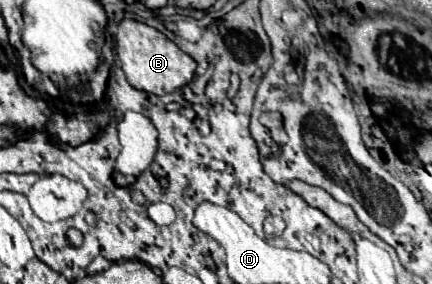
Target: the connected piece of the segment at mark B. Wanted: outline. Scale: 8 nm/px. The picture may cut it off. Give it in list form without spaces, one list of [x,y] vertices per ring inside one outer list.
[[[137,20],[119,22],[117,34],[115,34],[115,52],[117,52],[117,58],[121,60],[121,68],[129,84],[137,90],[157,94],[157,96],[175,92],[177,88],[183,88],[185,84],[189,84],[197,68],[195,60],[191,60],[191,56],[181,52],[165,34]]]

